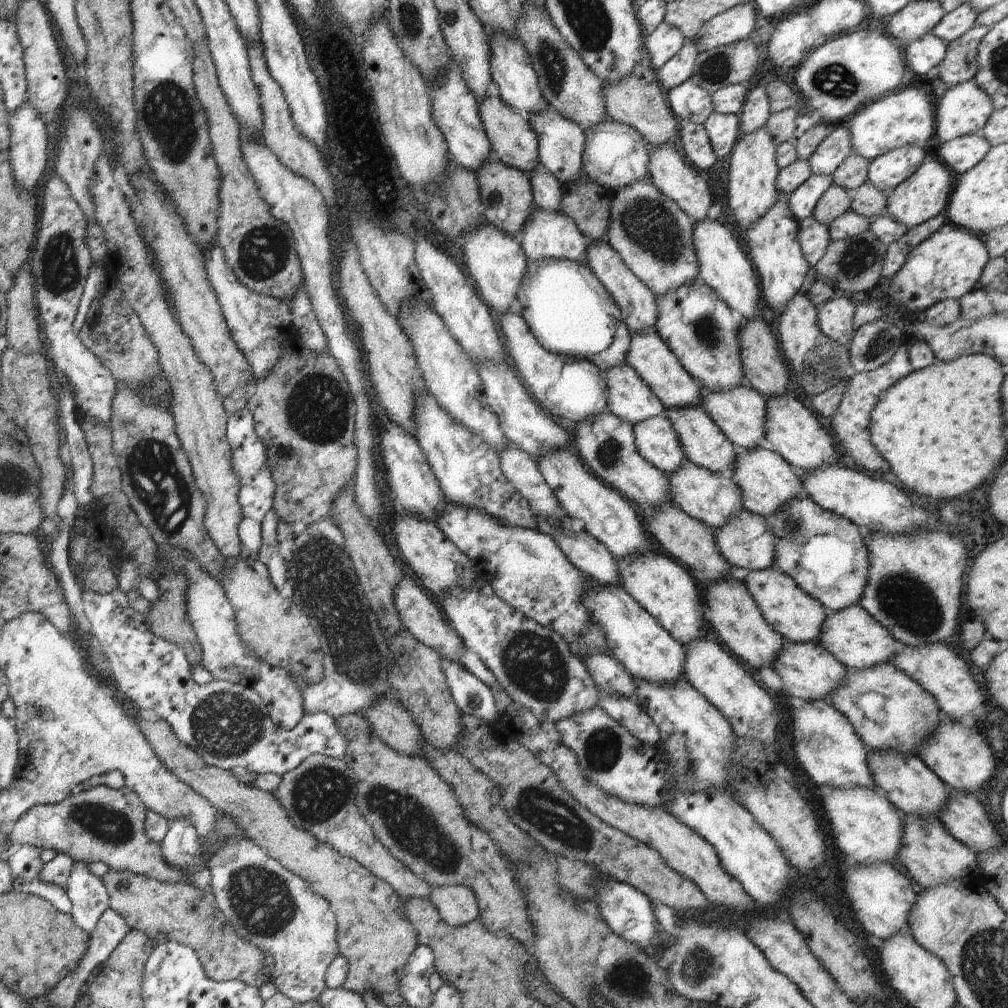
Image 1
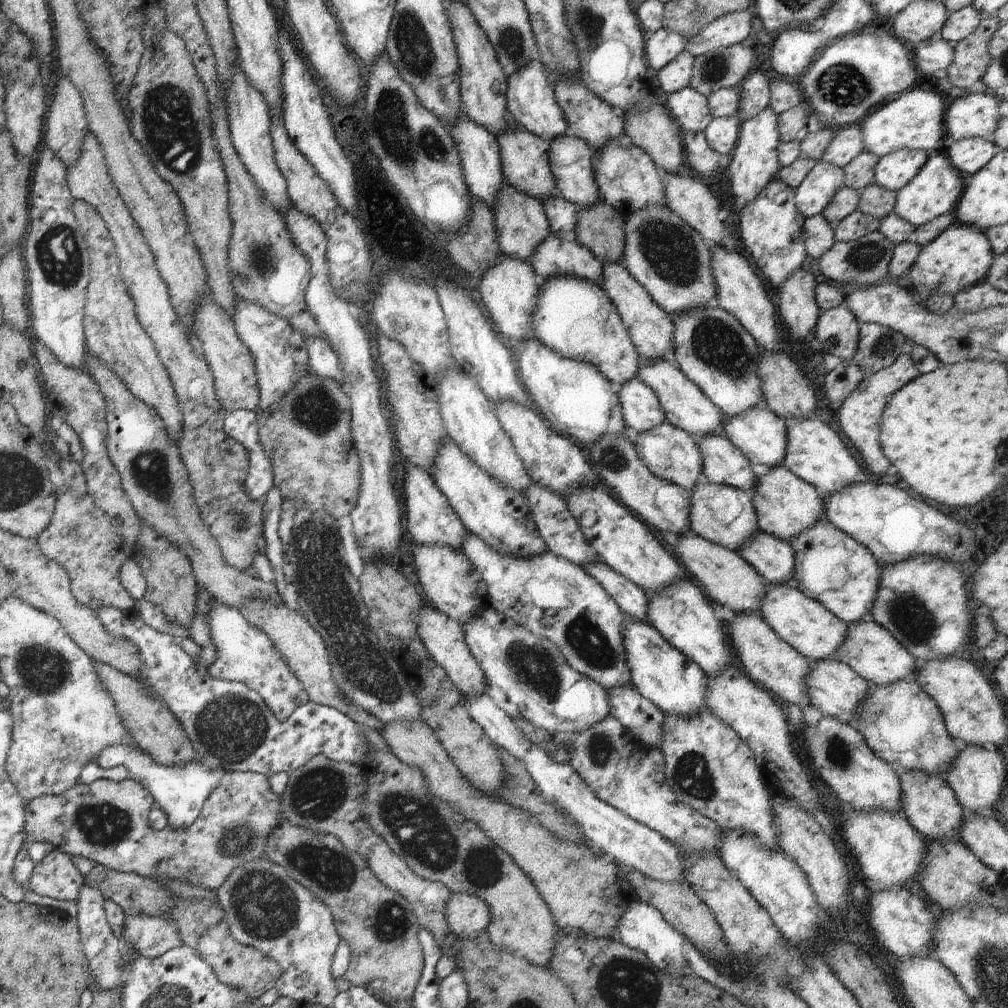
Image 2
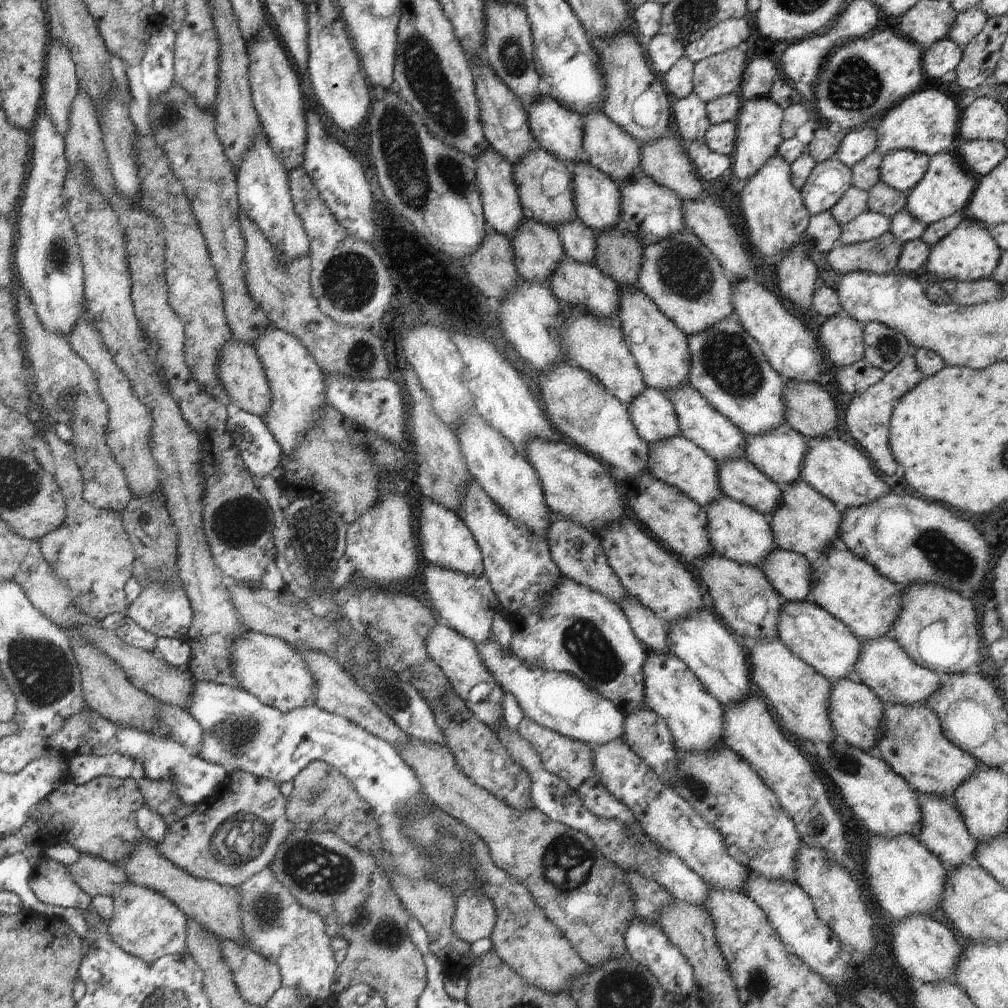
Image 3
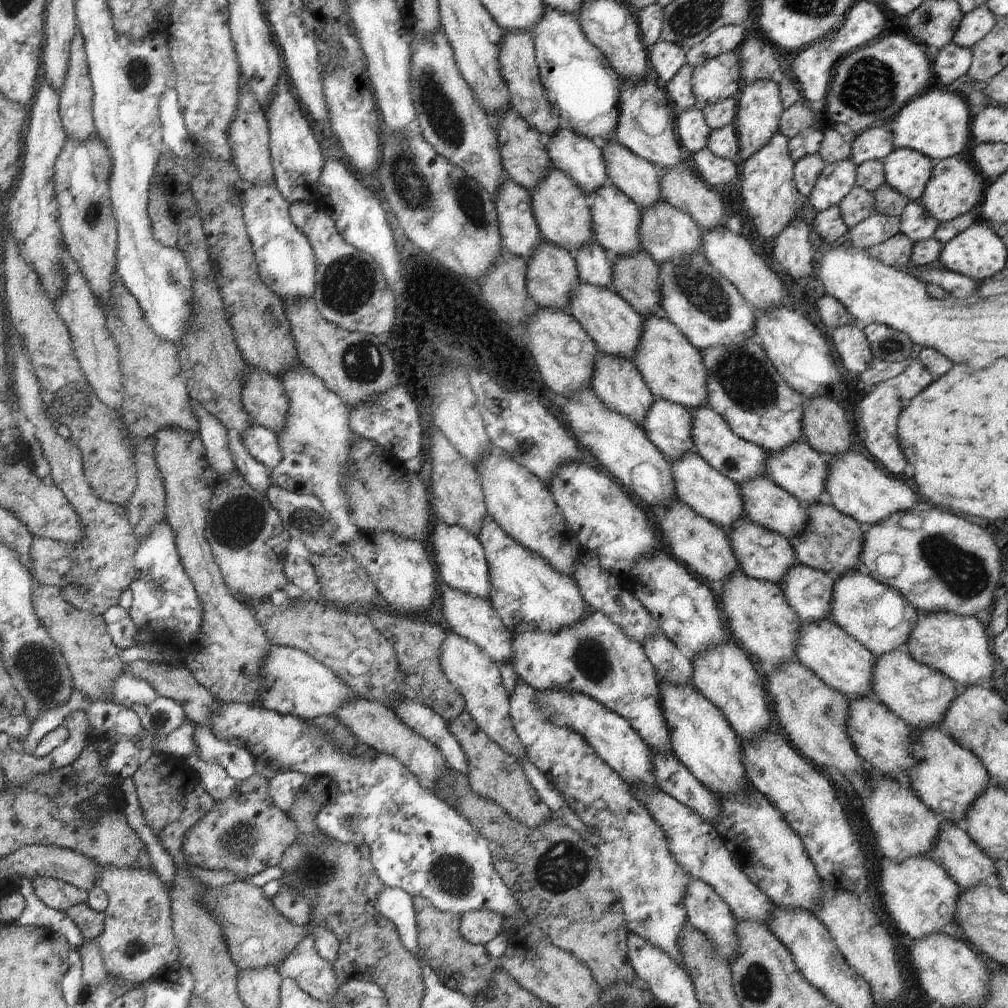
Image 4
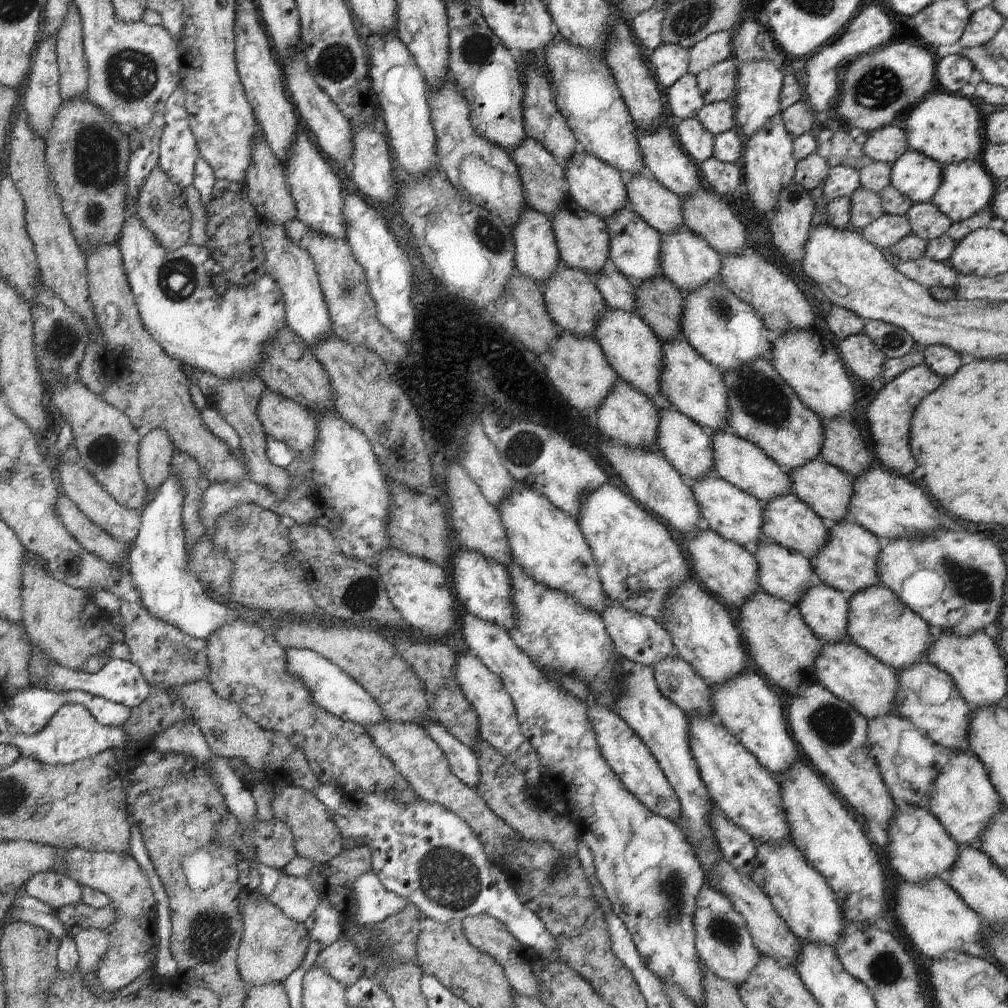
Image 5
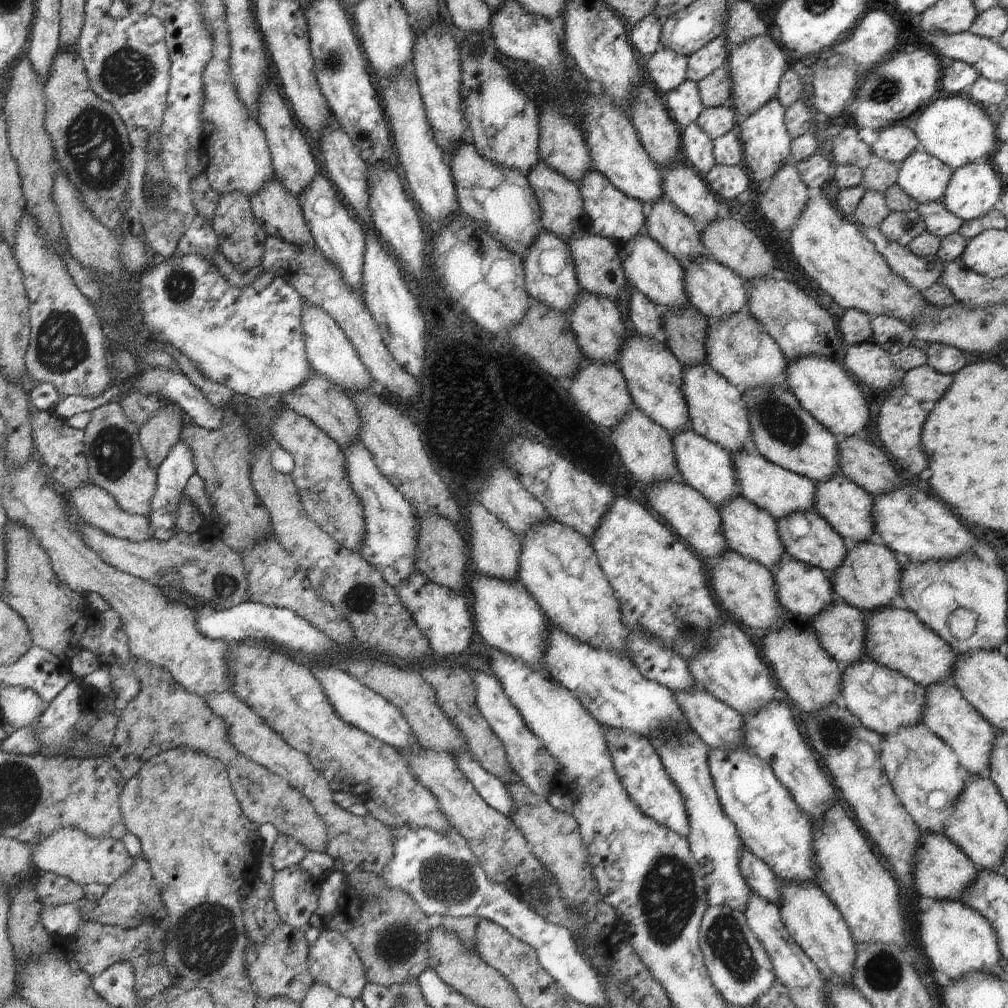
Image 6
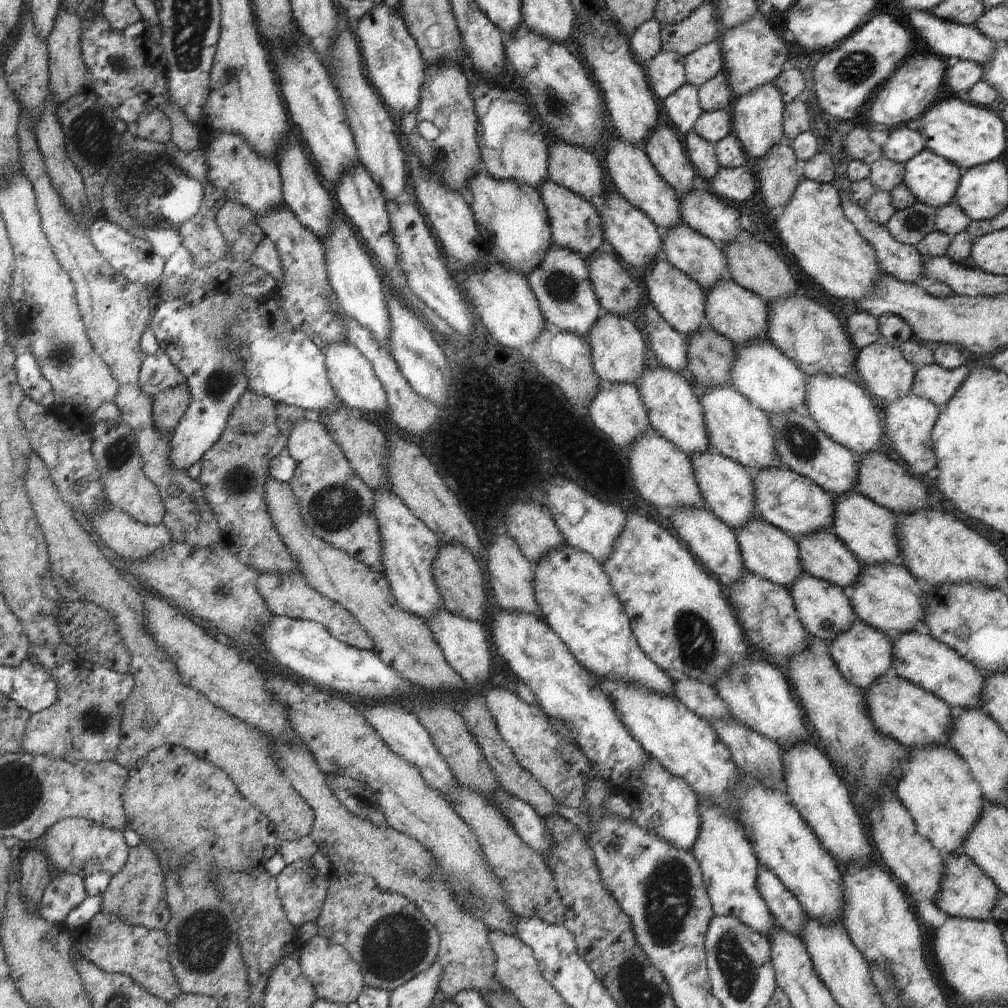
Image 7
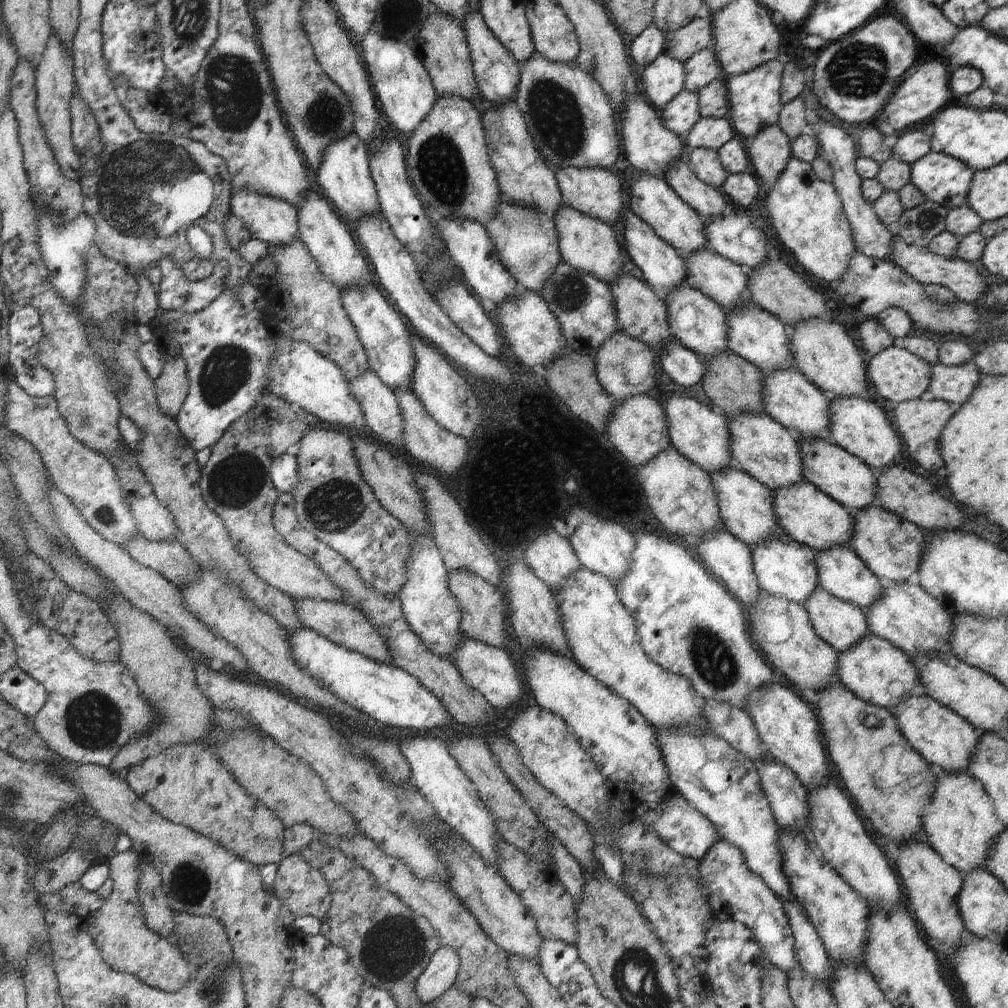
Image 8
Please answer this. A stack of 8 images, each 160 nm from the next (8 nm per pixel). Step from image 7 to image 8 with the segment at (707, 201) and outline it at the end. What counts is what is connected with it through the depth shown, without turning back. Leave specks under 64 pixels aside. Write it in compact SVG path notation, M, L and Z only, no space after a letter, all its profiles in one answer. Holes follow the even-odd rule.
M746 214L718 215L703 220L707 244L714 252L748 270L768 261L766 238Z

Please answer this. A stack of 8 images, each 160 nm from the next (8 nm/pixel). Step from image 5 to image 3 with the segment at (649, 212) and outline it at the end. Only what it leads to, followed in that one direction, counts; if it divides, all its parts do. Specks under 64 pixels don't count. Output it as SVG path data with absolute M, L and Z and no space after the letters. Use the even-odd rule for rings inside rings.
M602 109L590 111L582 116L583 122L583 147L588 162L592 163L599 171L605 172L617 182L630 179L638 171L642 173L640 144L626 131L623 131L613 120L610 120Z

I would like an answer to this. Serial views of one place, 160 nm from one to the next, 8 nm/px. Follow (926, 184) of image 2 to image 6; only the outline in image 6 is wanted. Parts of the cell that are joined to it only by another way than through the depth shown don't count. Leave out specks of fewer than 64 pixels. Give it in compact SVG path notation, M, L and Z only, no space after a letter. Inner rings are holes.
M989 160L974 161L957 168L952 173L940 202L962 220L972 220L987 215L992 209L999 207L999 200L1003 195L1006 180L992 166Z

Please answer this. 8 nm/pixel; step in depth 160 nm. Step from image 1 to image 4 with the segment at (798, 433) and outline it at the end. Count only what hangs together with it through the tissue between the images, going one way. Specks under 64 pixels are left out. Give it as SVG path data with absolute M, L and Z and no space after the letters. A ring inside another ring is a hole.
M846 451L827 462L825 480L826 500L839 510L854 518L863 526L879 523L890 515L909 512L916 508L916 494L904 482L882 473L872 460L856 451Z

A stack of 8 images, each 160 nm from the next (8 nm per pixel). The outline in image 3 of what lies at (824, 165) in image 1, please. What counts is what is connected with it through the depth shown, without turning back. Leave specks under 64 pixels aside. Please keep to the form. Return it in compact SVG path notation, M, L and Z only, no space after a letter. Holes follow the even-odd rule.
M874 124L854 128L841 140L834 158L851 167L867 154L876 151L876 139Z

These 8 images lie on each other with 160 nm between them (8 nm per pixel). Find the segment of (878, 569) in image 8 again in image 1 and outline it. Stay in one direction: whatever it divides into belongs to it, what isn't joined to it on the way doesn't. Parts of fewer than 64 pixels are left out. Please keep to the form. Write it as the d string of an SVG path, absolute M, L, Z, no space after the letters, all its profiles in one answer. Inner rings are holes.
M701 385L700 406L728 437L736 448L744 450L766 445L765 420L767 419L766 398L751 385L738 385L729 391L713 391Z

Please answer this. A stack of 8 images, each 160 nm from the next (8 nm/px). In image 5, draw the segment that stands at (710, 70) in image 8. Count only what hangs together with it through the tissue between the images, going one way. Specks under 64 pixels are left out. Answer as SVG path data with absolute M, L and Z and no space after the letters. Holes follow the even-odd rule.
M724 31L712 34L689 50L689 73L697 77L708 70L733 58L732 37L734 32Z

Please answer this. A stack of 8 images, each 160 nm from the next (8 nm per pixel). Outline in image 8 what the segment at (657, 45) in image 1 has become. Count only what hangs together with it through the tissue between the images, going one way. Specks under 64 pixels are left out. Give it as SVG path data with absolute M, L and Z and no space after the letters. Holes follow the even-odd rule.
M660 53L642 72L642 92L653 106L664 108L685 88L685 66L668 53Z

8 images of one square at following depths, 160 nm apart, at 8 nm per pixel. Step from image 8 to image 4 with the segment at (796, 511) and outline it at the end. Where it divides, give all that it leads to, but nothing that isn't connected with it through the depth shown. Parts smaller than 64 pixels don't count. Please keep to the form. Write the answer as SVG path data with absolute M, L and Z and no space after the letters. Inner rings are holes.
M696 407L689 410L692 417L691 439L696 452L722 476L742 484L756 475L765 476L766 452L756 444L739 437L721 416L710 407Z

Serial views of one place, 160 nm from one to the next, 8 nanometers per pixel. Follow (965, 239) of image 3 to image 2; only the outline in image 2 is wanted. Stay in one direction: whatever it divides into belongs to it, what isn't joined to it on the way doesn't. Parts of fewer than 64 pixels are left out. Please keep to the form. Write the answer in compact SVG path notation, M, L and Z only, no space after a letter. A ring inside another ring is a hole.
M956 220L932 243L921 247L918 258L906 271L906 276L912 280L912 291L922 303L926 302L930 295L954 297L967 286L986 279L994 258L995 254L984 231Z

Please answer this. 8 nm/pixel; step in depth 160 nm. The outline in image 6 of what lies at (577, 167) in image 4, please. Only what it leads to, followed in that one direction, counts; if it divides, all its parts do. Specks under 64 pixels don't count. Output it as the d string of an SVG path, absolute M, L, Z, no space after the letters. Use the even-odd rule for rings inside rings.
M592 169L576 184L583 200L585 214L588 214L592 222L592 232L609 238L617 245L620 242L629 242L640 233L646 233L644 228L647 207L639 200L617 189L601 172Z

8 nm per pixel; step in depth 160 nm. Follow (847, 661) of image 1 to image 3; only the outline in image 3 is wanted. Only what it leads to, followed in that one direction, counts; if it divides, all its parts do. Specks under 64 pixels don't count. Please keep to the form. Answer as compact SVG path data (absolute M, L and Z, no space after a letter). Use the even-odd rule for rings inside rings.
M884 635L875 639L862 639L860 642L855 677L871 688L884 705L926 704L931 694L942 686L942 680L934 670L916 664L892 637Z

